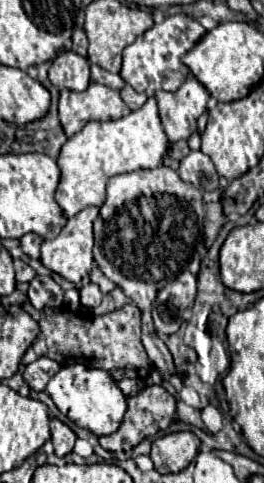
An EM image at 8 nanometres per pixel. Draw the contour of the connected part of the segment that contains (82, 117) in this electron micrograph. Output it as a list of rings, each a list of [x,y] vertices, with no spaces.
[[[91,82],[83,92],[61,90],[59,120],[67,136],[73,136],[91,120],[117,120],[127,116],[129,112],[131,110],[121,100],[119,90],[113,90],[105,84]]]

